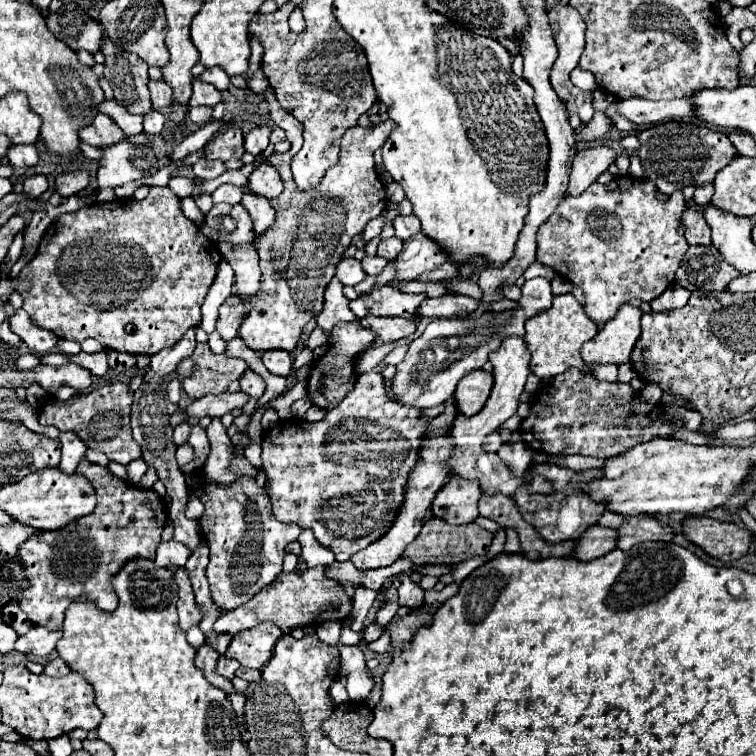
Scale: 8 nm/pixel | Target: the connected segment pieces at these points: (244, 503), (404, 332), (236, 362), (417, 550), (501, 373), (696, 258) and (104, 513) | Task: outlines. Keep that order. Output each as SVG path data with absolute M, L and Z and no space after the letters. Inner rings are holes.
M202 470L198 472L200 474L194 472L186 476L186 486L188 486L188 492L200 498L204 504L204 514L198 520L198 524L200 524L202 538L210 548L210 562L206 568L206 576L210 582L210 592L212 592L214 602L218 604L222 612L226 612L226 610L232 610L244 604L252 594L268 586L278 576L278 572L282 570L282 558L284 558L286 544L294 542L298 534L302 532L302 528L296 524L284 524L276 520L276 516L272 514L272 506L270 506L270 498L266 490L260 488L252 476L240 476L232 484L224 486L224 484L204 478Z
M364 316L360 324L372 332L376 332L376 342L372 342L370 348L378 348L382 344L392 344L402 338L408 338L416 330L414 320L404 318L376 318L376 316Z
M198 342L192 354L196 362L196 372L184 378L184 392L192 398L202 398L206 394L220 394L228 388L232 380L238 380L248 368L240 358L228 358L226 354L214 354L208 342Z
M430 518L424 522L422 532L418 534L418 538L404 550L402 558L410 560L414 564L414 568L420 566L430 566L430 564L444 564L444 566L456 566L464 560L476 558L476 556L486 556L488 548L492 542L492 534L484 528L480 528L474 522L468 524L460 524L460 526L452 526L440 518Z
M508 336L504 338L504 342L500 344L498 350L494 350L494 354L490 356L490 362L494 366L494 388L492 388L492 394L486 402L486 406L476 414L476 416L464 416L464 414L458 414L454 424L452 424L452 436L456 438L456 448L448 460L448 470L450 474L458 474L462 478L468 478L468 480L478 480L480 486L482 486L482 492L486 494L494 494L494 492L502 492L506 496L512 496L514 490L524 482L524 478L514 478L506 464L498 458L498 454L490 454L490 452L484 452L482 450L482 440L484 436L488 436L490 432L496 432L510 416L516 414L516 408L518 408L518 400L520 400L520 394L524 392L524 384L526 384L526 378L530 374L530 354L528 354L528 346L524 342L522 336Z
M690 246L680 268L676 270L676 284L692 290L724 290L726 284L738 278L740 272L720 258L714 246Z
M86 458L78 464L76 472L84 474L94 486L98 494L96 510L60 530L28 538L18 550L18 558L26 566L30 580L30 588L18 596L20 608L28 614L32 624L48 626L50 630L62 628L64 610L70 600L94 600L102 610L116 610L118 600L110 578L124 562L136 556L154 558L168 518L168 508L154 490L136 488L116 478L108 468L90 464Z

